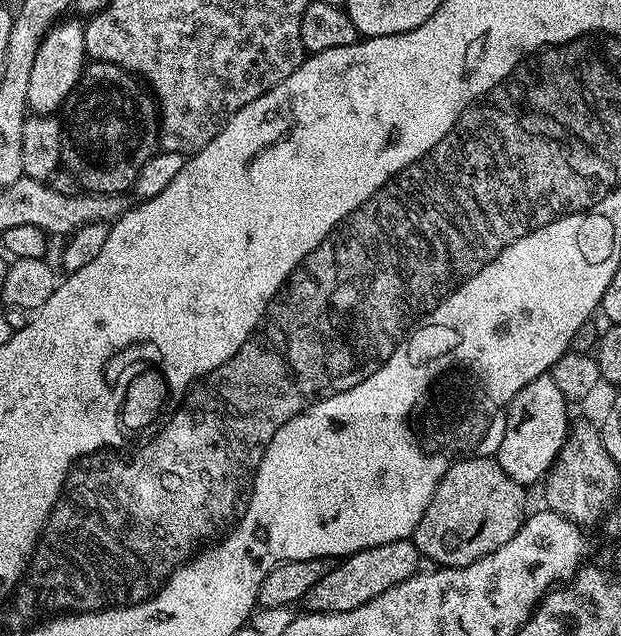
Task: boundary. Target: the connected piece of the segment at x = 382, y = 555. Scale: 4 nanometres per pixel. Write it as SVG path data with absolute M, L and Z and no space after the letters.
M413 540L393 541L384 543L380 547L368 547L364 551L354 553L348 558L339 560L308 591L304 598L304 605L311 613L339 613L340 611L352 611L368 599L376 599L376 595L384 595L388 587L396 587L396 583L404 583L412 574L419 572L420 554Z

